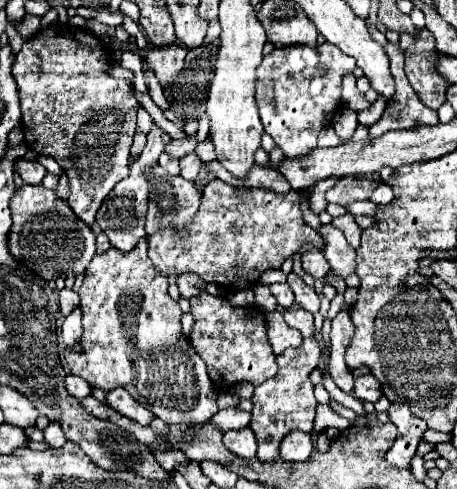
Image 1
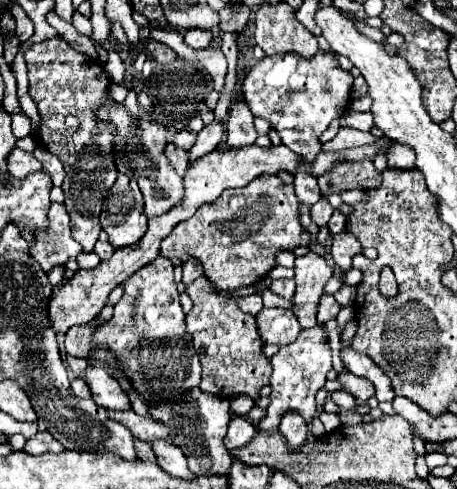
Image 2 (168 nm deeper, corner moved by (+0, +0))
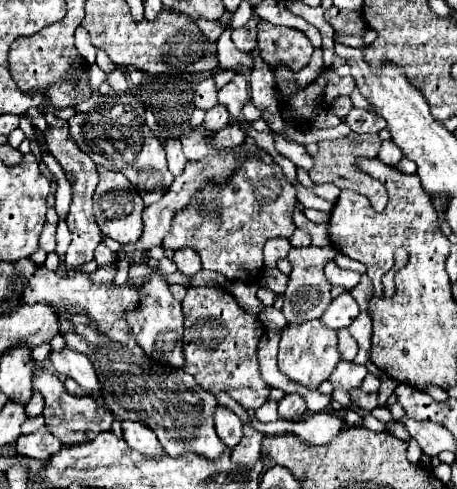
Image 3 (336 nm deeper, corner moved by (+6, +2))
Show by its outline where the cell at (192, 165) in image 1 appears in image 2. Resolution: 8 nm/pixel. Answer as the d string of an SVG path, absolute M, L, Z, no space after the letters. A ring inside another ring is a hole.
M212 121L210 125L206 125L200 133L198 139L194 143L194 147L188 151L190 153L190 161L200 159L202 155L208 155L210 151L214 151L224 139L224 123L220 121Z

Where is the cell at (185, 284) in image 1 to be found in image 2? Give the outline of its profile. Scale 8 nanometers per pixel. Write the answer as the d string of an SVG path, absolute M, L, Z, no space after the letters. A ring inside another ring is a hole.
M188 259L184 263L184 277L182 277L182 283L184 285L190 285L194 279L198 279L200 275L204 275L204 269L200 267L200 261L198 259Z

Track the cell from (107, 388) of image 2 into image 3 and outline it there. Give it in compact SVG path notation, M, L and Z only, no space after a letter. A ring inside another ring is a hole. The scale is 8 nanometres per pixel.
M64 349L60 353L52 351L50 353L50 359L54 363L54 369L66 377L72 377L82 389L86 389L94 399L102 401L102 389L100 389L100 381L96 377L96 371L94 371L94 365L92 361L78 353L78 351L72 351L72 349Z

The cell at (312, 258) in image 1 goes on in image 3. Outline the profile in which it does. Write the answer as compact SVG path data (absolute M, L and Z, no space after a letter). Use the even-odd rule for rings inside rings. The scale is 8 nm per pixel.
M294 247L288 253L288 261L292 263L292 273L290 273L290 283L288 283L286 293L284 293L284 315L288 323L306 323L312 319L318 319L322 315L322 309L326 309L326 305L330 305L332 297L330 297L330 283L324 277L324 263L328 259L336 257L336 249L334 247Z

